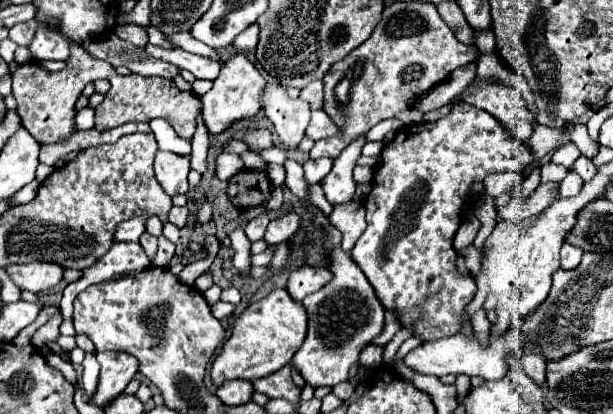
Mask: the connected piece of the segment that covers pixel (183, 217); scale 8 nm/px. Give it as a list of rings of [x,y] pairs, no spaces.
[[[173,206],[171,212],[169,212],[169,222],[183,228],[185,222],[187,222],[187,208],[185,206]]]

